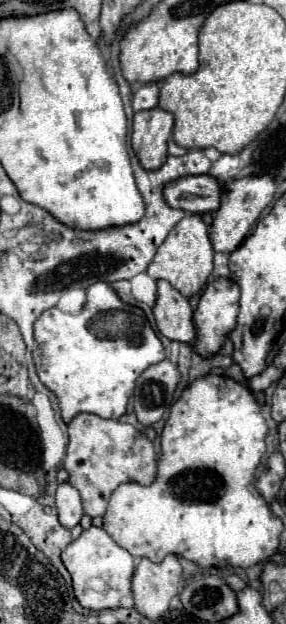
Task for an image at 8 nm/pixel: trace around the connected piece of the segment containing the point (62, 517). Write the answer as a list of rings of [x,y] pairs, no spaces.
[[[69,482],[59,484],[57,494],[55,494],[55,506],[57,506],[59,524],[63,528],[73,528],[79,524],[79,520],[83,516],[83,506],[81,506],[79,492],[75,488],[71,488]]]

